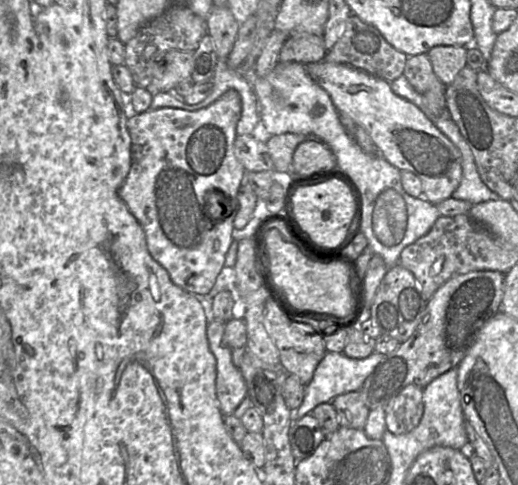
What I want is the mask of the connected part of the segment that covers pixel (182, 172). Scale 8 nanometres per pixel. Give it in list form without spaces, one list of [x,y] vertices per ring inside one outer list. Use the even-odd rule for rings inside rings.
[[[229,89],[214,103],[197,111],[164,107],[138,113],[127,121],[132,160],[119,196],[141,225],[152,257],[166,269],[174,284],[194,295],[207,294],[212,289],[233,241],[238,191],[245,182],[246,172],[234,153],[241,111],[239,93]],[[212,190],[222,191],[232,205],[232,213],[221,223],[212,223],[206,214],[205,195]]]

